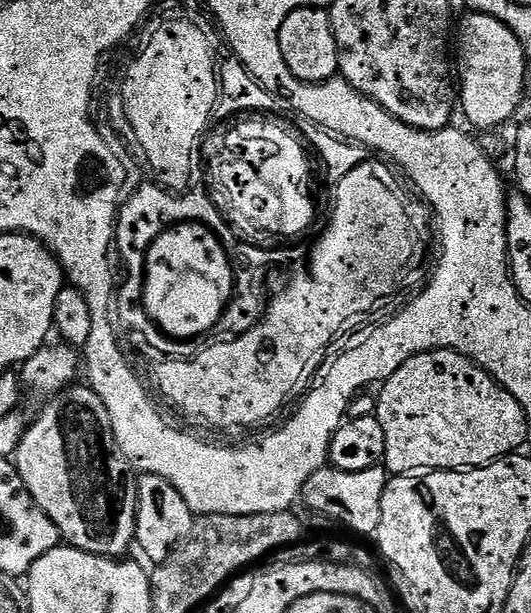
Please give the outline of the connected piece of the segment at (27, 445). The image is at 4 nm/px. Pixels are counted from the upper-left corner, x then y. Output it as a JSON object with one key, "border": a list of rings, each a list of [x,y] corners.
{"border":[[[69,387],[47,401],[41,413],[31,423],[16,454],[16,468],[24,479],[24,487],[32,499],[52,519],[65,544],[91,553],[97,557],[122,559],[135,544],[136,519],[138,518],[138,477],[136,470],[127,463],[114,438],[112,423],[104,403],[93,389]]]}

